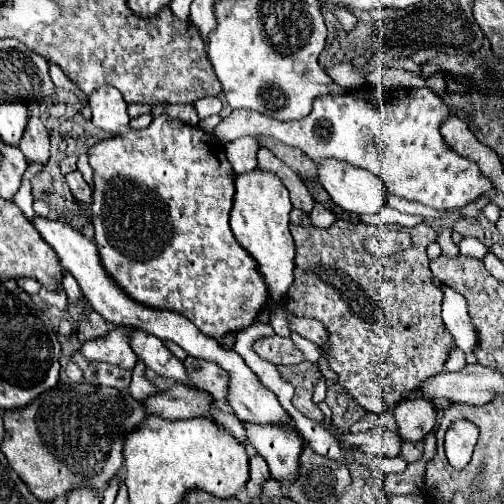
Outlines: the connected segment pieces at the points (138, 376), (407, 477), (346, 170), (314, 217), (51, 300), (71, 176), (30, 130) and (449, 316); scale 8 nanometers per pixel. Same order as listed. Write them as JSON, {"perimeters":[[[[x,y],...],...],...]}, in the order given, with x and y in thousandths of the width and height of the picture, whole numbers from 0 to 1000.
{"perimeters":[[[[274,714],[270,726],[264,730],[264,754],[260,754],[260,766],[256,766],[260,782],[276,798],[284,798],[292,786],[308,782],[308,766],[296,754],[288,754],[288,734],[288,722],[280,714]]],[[[855,857],[843,869],[843,893],[835,913],[810,921],[796,940],[784,944],[764,944],[764,984],[772,992],[772,984],[780,980],[839,980],[839,952],[843,952],[843,929],[851,921],[851,913],[859,913],[867,889],[863,889],[863,857]]],[[[641,317],[633,325],[637,369],[653,381],[657,397],[700,425],[748,425],[768,401],[768,377],[748,349],[696,333],[692,325],[665,325],[665,317]]],[[[625,403],[615,423],[615,437],[627,450],[651,452],[665,440],[667,429],[655,415],[645,413],[639,405]]],[[[81,571],[77,587],[81,587],[85,599],[93,599],[93,603],[117,611],[117,615],[129,615],[129,607],[133,607],[133,583],[129,579],[121,579],[121,583],[117,579],[93,579],[89,571]]],[[[157,337],[137,341],[129,349],[129,357],[133,357],[133,365],[141,373],[141,385],[149,389],[153,401],[181,401],[181,373],[169,365],[169,357],[165,357],[165,349],[161,349]]],[[[73,226],[58,234],[50,266],[38,282],[38,298],[50,306],[54,317],[93,325],[97,317],[97,258],[85,250]]],[[[883,571],[883,595],[879,595],[879,643],[887,659],[899,667],[899,679],[907,690],[915,690],[923,702],[938,698],[946,687],[946,659],[935,639],[927,595],[899,571]]]]}

